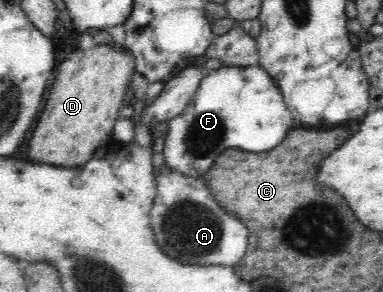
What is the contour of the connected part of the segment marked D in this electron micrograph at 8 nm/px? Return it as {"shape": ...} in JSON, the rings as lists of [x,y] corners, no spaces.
{"shape":[[[121,37],[114,44],[97,44],[89,49],[75,49],[55,73],[53,91],[41,113],[37,129],[31,137],[29,157],[35,163],[49,163],[64,168],[83,165],[93,157],[99,141],[112,140],[112,128],[135,71],[135,59],[121,46]]]}

